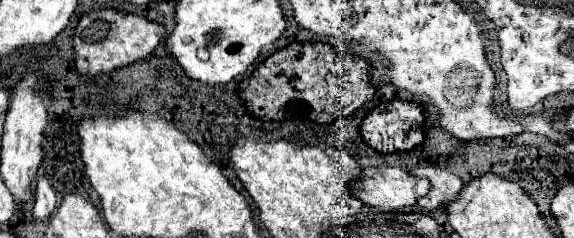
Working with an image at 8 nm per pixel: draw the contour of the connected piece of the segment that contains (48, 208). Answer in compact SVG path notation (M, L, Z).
M44 175L36 181L36 195L34 195L34 219L46 221L56 209L56 195Z

